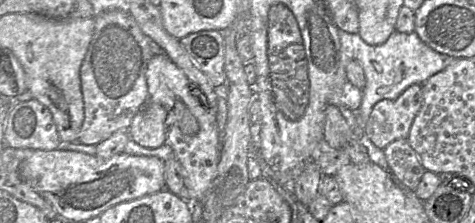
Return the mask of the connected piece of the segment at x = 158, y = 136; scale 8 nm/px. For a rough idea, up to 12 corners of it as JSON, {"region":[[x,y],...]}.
{"region":[[148,101],[127,130],[145,148],[166,139],[166,110]]}

